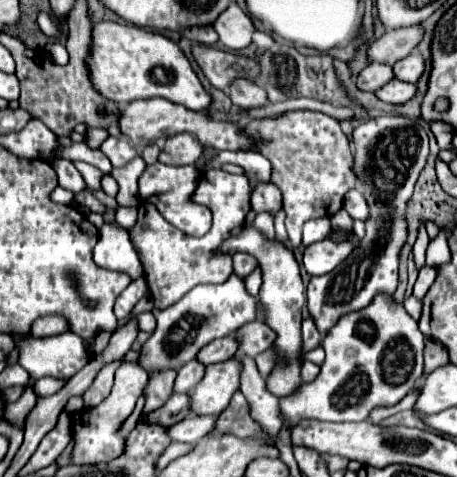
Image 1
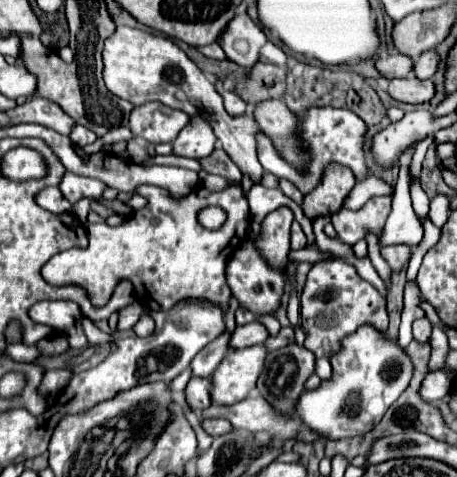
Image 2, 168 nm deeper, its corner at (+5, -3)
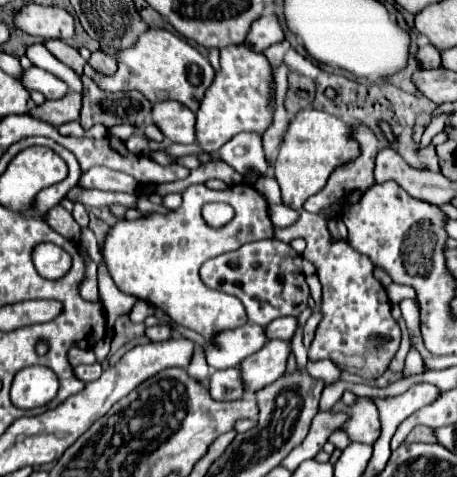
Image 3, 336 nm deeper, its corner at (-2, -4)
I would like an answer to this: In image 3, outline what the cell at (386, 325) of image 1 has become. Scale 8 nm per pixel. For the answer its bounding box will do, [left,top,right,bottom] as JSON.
[334,396,380,444]

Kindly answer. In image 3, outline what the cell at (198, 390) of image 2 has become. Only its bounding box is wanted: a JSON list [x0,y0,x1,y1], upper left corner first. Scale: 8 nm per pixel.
[210,368,244,400]

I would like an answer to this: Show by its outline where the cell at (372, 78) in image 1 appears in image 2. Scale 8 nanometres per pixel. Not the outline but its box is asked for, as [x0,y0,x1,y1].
[375,55,413,79]

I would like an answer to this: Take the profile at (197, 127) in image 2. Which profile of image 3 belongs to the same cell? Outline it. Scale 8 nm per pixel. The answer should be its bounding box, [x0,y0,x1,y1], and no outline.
[196,46,274,152]

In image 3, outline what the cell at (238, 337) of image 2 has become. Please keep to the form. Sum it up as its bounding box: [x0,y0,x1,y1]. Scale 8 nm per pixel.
[266,316,298,340]

